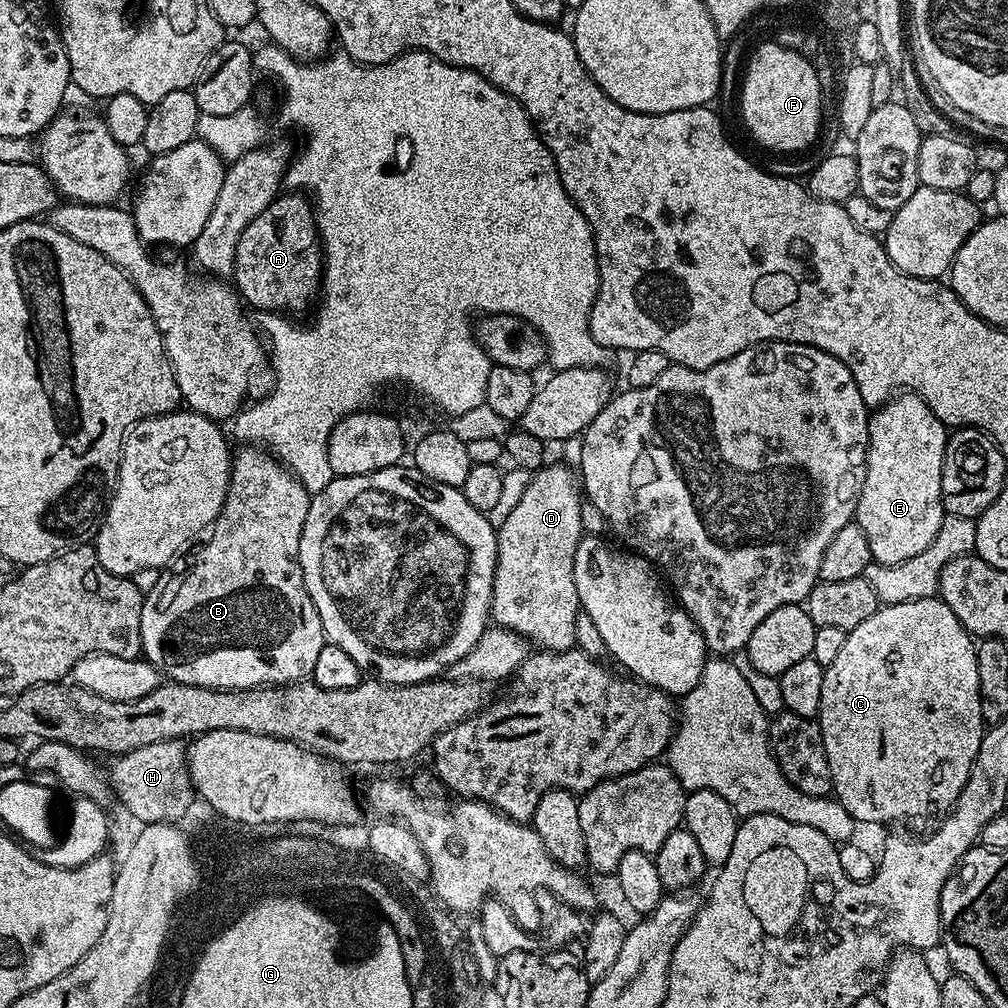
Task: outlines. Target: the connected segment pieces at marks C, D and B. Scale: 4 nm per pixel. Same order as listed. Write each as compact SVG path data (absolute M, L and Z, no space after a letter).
M939 598L911 600L877 607L876 612L870 614L870 618L866 618L866 622L854 626L854 630L847 633L848 637L842 645L842 650L834 657L834 662L830 662L830 666L824 670L822 702L818 717L826 758L830 762L832 792L835 799L839 800L840 805L861 825L892 824L895 820L916 820L919 816L939 817L947 813L958 794L962 794L962 786L966 786L972 763L974 758L978 758L978 750L982 746L982 738L986 731L978 690L977 641L962 626L962 622L954 618L954 610L950 610L950 606L946 606Z
M563 463L550 464L541 467L533 475L537 476L525 486L524 493L516 500L516 505L505 514L504 521L498 524L490 620L493 625L516 632L537 649L546 652L567 652L576 643L574 622L582 611L574 578L576 545L584 532L580 513L582 492L571 467Z
M244 446L232 458L232 477L228 483L226 502L220 516L210 529L208 541L204 549L196 556L196 564L188 568L188 573L177 584L164 588L160 596L149 595L142 606L142 622L140 623L140 647L143 659L160 672L161 677L167 678L173 684L189 684L199 688L214 688L218 692L237 692L247 688L262 688L265 686L279 686L295 684L307 680L314 670L314 662L318 662L318 650L326 642L322 630L322 618L318 618L318 610L306 590L306 582L300 565L298 546L302 538L302 526L306 522L308 501L310 494L271 452L259 446Z

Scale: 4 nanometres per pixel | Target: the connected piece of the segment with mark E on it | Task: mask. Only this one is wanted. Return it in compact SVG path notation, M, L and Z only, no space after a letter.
M907 390L893 395L883 406L875 409L875 411L869 415L868 469L866 470L866 482L862 486L860 500L856 503L854 522L858 526L862 526L862 534L870 546L870 554L875 563L897 564L898 562L906 562L906 558L914 558L914 554L922 554L922 550L926 550L926 546L930 546L930 542L934 542L934 538L938 534L938 530L942 526L942 522L946 515L944 503L942 502L942 462L944 461L944 455L946 454L948 434L949 429L934 414L934 410L930 410L930 406L926 406L926 402L923 398L917 396L914 392L909 392Z

